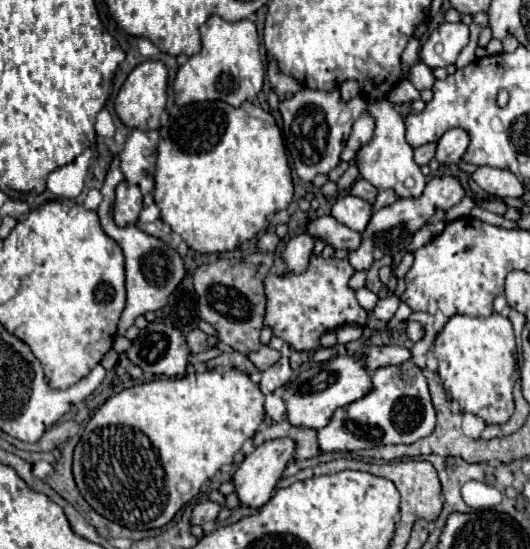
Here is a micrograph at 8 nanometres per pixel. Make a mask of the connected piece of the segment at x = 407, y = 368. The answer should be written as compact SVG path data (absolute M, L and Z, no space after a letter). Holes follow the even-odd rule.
M410 359L402 365L378 367L370 373L372 389L358 401L348 403L332 413L328 425L318 431L318 447L322 453L358 451L390 443L414 443L432 435L436 419L428 393L428 383L422 369ZM394 407L394 423L392 423Z

